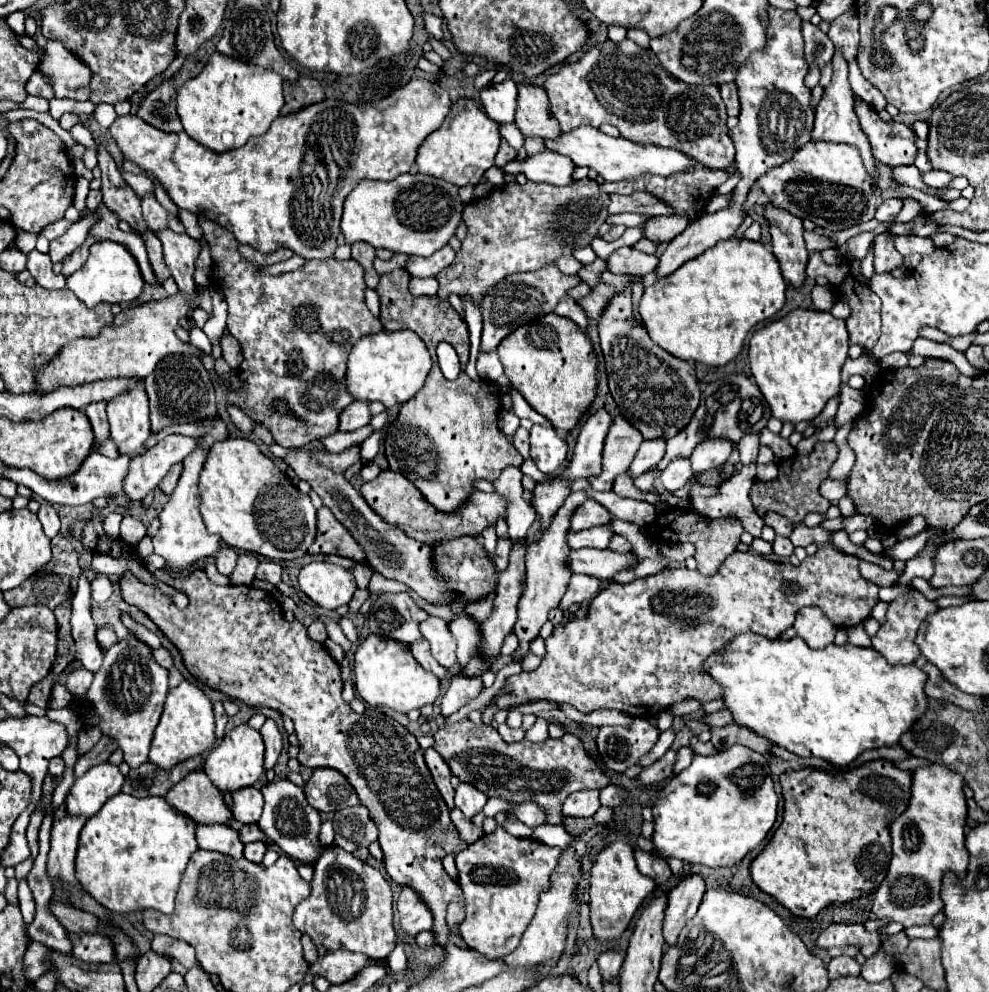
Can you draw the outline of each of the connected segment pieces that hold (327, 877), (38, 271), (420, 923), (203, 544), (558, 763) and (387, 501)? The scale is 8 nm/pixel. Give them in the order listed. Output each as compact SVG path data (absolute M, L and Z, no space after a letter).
M330 846L316 860L310 886L310 896L296 906L294 926L302 934L308 934L316 946L324 946L328 952L346 948L374 960L386 958L396 948L392 888L374 866L356 860L338 846Z
M32 250L28 254L28 270L36 278L36 282L40 286L44 286L44 288L58 290L58 288L64 288L66 286L66 276L52 272L52 262L50 262L50 256L48 254L43 254L42 252L38 252L38 250Z
M402 888L396 906L400 928L408 936L418 936L420 932L432 928L432 914L424 906L424 902L416 898L416 892L412 892L410 888Z
M216 418L216 428L208 434L204 434L200 438L200 448L188 456L188 460L184 460L184 472L178 480L178 486L176 490L170 494L170 500L168 504L164 506L164 510L160 512L160 530L158 534L152 538L154 542L154 554L162 556L166 560L166 568L174 570L174 572L182 572L186 568L190 568L194 562L198 560L204 560L204 558L210 558L210 556L216 556L218 550L222 548L222 538L218 534L210 534L206 530L206 524L200 516L200 502L198 502L198 474L202 470L202 464L206 460L206 454L208 454L208 448L218 442L218 440L224 440L228 438L228 430L226 430L226 424Z
M464 720L438 728L434 734L434 750L460 782L472 784L488 798L498 796L514 806L532 802L544 810L546 824L562 822L562 804L572 792L602 790L608 786L608 776L588 756L582 740L574 734L566 734L560 740L548 738L540 744L530 740L510 744L492 726L478 728L470 720Z
M382 470L378 478L364 482L360 492L364 500L368 502L368 506L380 518L384 518L388 524L404 530L408 536L422 540L426 544L434 544L440 540L452 540L460 536L480 536L482 530L486 530L488 526L496 526L498 518L500 516L506 518L506 512L508 512L508 500L504 496L496 492L484 494L476 490L476 494L472 494L472 500L468 500L468 504L464 504L460 512L442 514L436 508L432 508L432 504L428 504L424 496L420 496L420 490L410 480L406 480L400 472L394 472L394 470Z

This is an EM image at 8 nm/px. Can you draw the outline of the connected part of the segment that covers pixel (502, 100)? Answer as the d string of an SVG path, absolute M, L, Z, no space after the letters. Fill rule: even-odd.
M504 80L500 84L492 84L482 88L480 102L486 110L486 114L498 122L498 124L510 124L516 116L516 104L518 104L518 88L514 80Z

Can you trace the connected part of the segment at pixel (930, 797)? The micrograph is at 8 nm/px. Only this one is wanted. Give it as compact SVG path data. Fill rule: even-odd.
M932 764L914 770L912 800L906 812L890 824L892 834L892 862L888 876L874 892L872 912L876 918L888 918L902 926L932 924L932 918L944 910L940 898L942 878L952 872L958 878L966 876L968 850L966 850L966 818L968 806L964 796L964 778L944 766ZM898 878L910 880L898 880Z

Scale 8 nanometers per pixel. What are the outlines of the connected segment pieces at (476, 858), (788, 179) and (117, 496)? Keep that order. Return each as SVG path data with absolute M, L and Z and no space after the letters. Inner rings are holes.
M500 812L495 816L498 823L492 834L482 836L472 844L472 850L464 850L456 856L456 868L460 872L460 884L464 888L466 896L466 918L460 924L460 936L466 940L466 944L472 950L478 950L480 954L494 958L494 956L506 956L516 950L524 930L528 928L530 920L534 918L538 896L550 888L550 876L554 874L558 860L562 856L560 848L546 846L534 838L516 838L506 832L503 824L506 813Z
M808 142L792 156L792 160L772 168L772 172L760 176L756 184L762 188L774 208L782 208L802 220L808 218L828 232L872 220L876 212L872 176L864 168L858 148L850 144Z
M92 452L80 470L70 476L68 480L46 480L46 478L36 478L34 482L34 492L42 496L50 504L66 504L66 506L84 506L96 498L106 498L108 502L114 502L116 506L128 510L134 502L126 496L124 492L124 476L128 474L128 458L118 456L118 458L106 458L98 452Z

